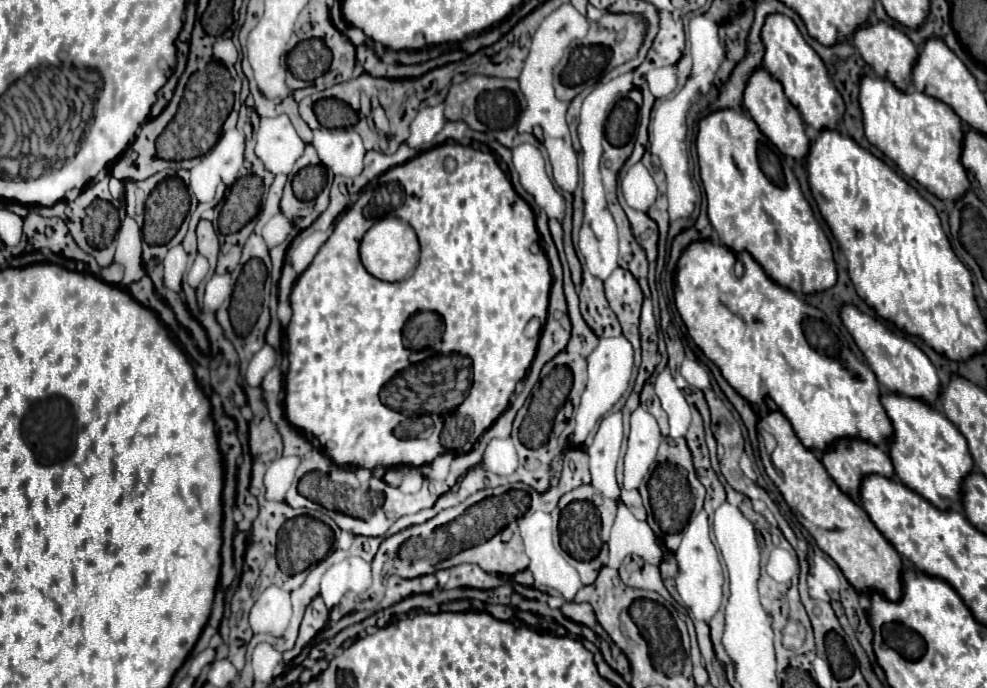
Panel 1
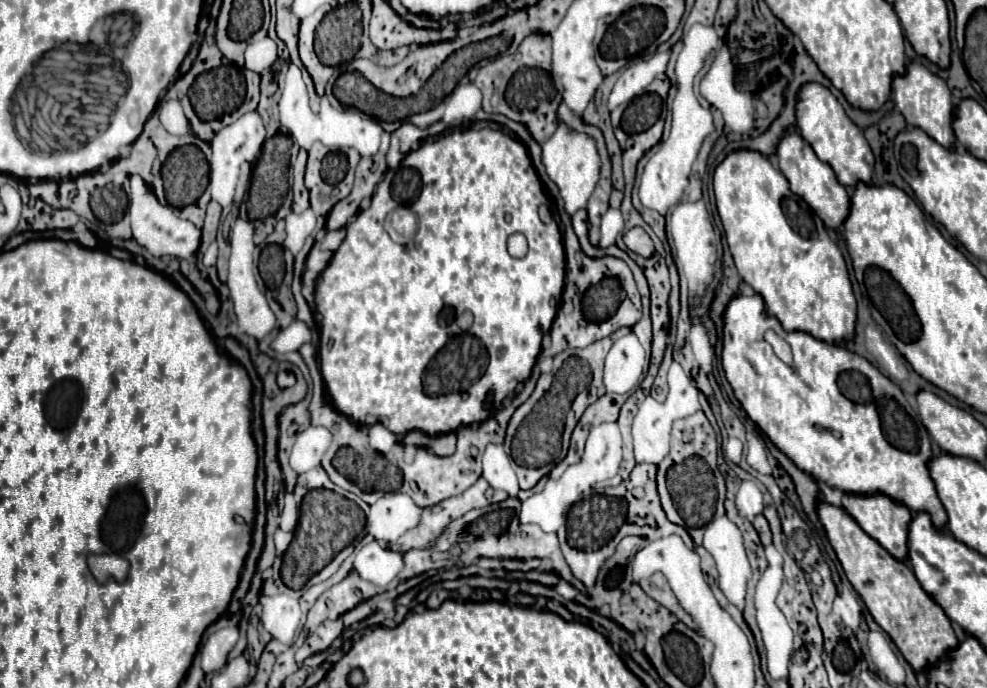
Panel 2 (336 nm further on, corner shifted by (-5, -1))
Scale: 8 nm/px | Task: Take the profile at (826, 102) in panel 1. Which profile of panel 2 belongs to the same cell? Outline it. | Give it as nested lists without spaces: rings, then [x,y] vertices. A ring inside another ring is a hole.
[[[819,83],[803,85],[797,103],[797,125],[801,137],[811,145],[815,155],[833,169],[837,181],[843,187],[855,187],[855,181],[871,185],[873,167],[875,167],[873,151],[865,141],[861,129],[845,115],[841,103],[831,95],[831,91],[827,91]]]

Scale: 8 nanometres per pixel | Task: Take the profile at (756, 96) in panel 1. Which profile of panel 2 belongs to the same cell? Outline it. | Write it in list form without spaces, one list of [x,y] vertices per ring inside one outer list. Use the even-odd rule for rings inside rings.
[[[791,131],[781,139],[779,149],[777,149],[777,159],[779,159],[781,173],[787,177],[789,185],[791,185],[791,191],[795,195],[803,197],[803,201],[807,201],[807,205],[811,205],[811,209],[819,215],[819,219],[829,229],[839,229],[843,225],[843,221],[847,219],[847,209],[851,207],[851,197],[849,197],[847,189],[843,185],[839,185],[839,181],[835,179],[833,169],[817,159],[813,149],[803,141],[803,137],[797,131]]]

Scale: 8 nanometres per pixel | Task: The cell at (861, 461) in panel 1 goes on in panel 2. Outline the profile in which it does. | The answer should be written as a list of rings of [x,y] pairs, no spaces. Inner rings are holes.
[[[843,495],[843,509],[855,519],[855,523],[873,537],[883,549],[887,549],[895,559],[907,561],[907,521],[911,521],[911,511],[905,505],[891,501],[885,495],[859,497],[859,495]]]

